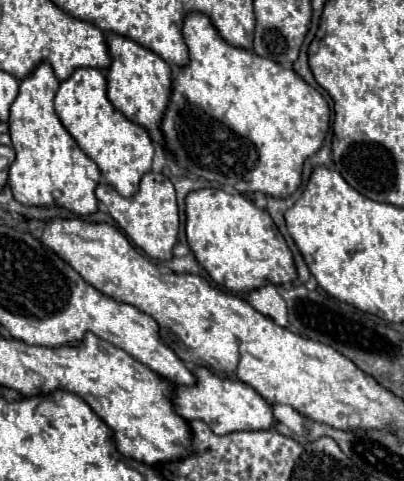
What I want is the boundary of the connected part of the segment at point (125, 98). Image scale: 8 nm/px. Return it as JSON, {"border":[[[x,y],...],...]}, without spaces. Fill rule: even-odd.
{"border":[[[108,33],[106,43],[108,43],[108,53],[110,53],[110,67],[106,69],[110,103],[120,113],[124,113],[130,121],[146,127],[150,131],[150,137],[162,145],[162,133],[158,125],[170,97],[170,83],[172,83],[170,65],[164,59],[160,59],[156,53],[152,53],[150,49],[138,45],[136,41],[128,37]]]}

